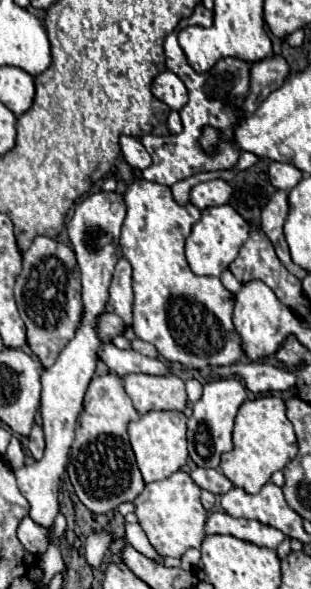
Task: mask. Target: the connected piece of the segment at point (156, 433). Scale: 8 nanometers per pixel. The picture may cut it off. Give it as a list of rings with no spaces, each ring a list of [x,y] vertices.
[[[151,411],[141,415],[139,421],[129,423],[129,441],[139,465],[139,471],[145,479],[145,483],[163,481],[171,473],[179,471],[187,463],[187,439],[185,439],[185,427],[187,417],[181,411]]]

